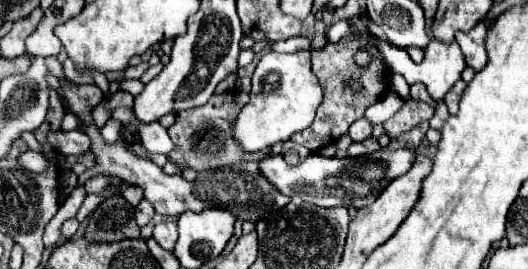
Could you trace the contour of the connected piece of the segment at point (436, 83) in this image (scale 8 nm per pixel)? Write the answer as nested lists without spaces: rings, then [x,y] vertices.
[[[378,39],[378,47],[380,47],[380,53],[382,53],[382,57],[384,57],[384,63],[386,63],[394,73],[404,75],[404,79],[408,81],[408,85],[414,85],[414,83],[422,81],[422,83],[426,85],[430,97],[436,99],[436,101],[444,99],[444,95],[454,87],[454,83],[460,79],[460,75],[462,75],[462,71],[464,71],[464,67],[466,67],[464,55],[462,55],[462,51],[460,51],[460,47],[458,47],[456,41],[450,43],[450,45],[444,45],[444,43],[436,41],[436,39],[432,39],[432,41],[428,43],[428,47],[424,49],[426,55],[424,55],[424,61],[422,61],[420,65],[416,65],[416,63],[410,59],[410,55],[406,53],[406,49],[392,47],[392,45],[388,45],[386,41],[380,41],[380,39]]]

